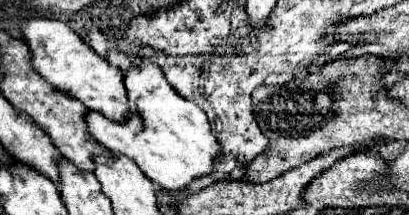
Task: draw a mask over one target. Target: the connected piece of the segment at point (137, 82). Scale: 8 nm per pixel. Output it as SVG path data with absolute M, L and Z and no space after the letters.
M149 60L125 72L125 86L129 90L131 118L125 124L117 124L91 110L85 120L95 140L131 158L149 180L169 192L179 192L193 180L211 174L221 154L221 142L217 142L207 114L195 102L177 94L161 68Z

